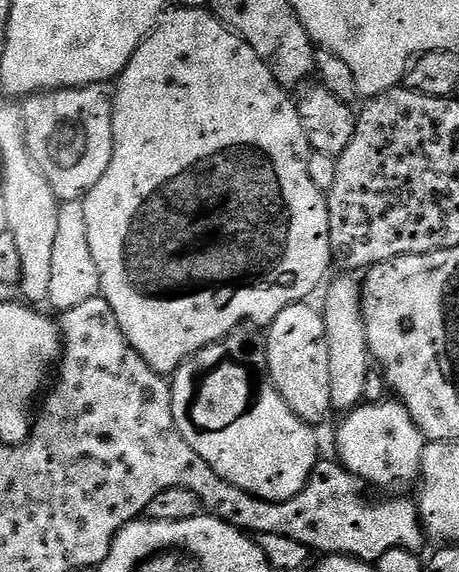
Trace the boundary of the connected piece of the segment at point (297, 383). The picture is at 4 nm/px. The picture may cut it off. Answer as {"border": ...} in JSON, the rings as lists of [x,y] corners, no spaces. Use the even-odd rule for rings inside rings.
{"border":[[[311,302],[295,303],[266,327],[268,372],[278,393],[294,409],[299,419],[320,425],[333,410],[330,401],[330,345],[323,314],[311,307]],[[268,331],[268,335],[267,335]]]}

